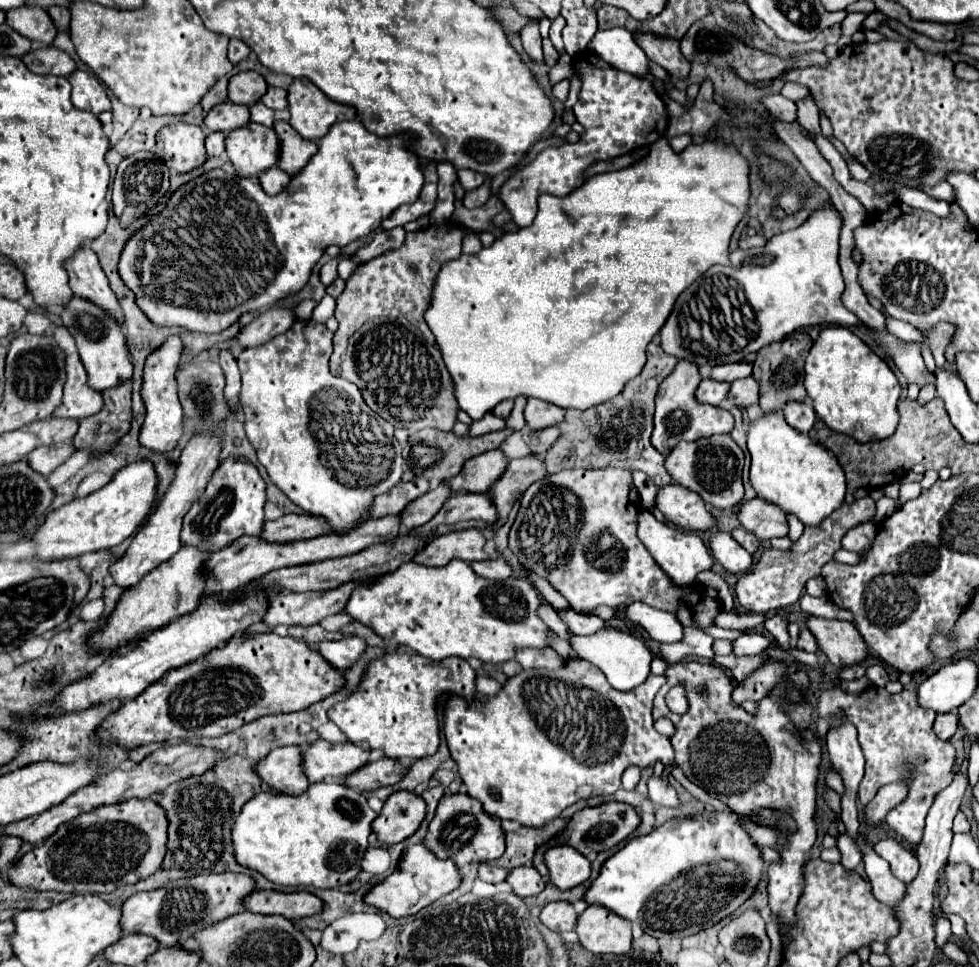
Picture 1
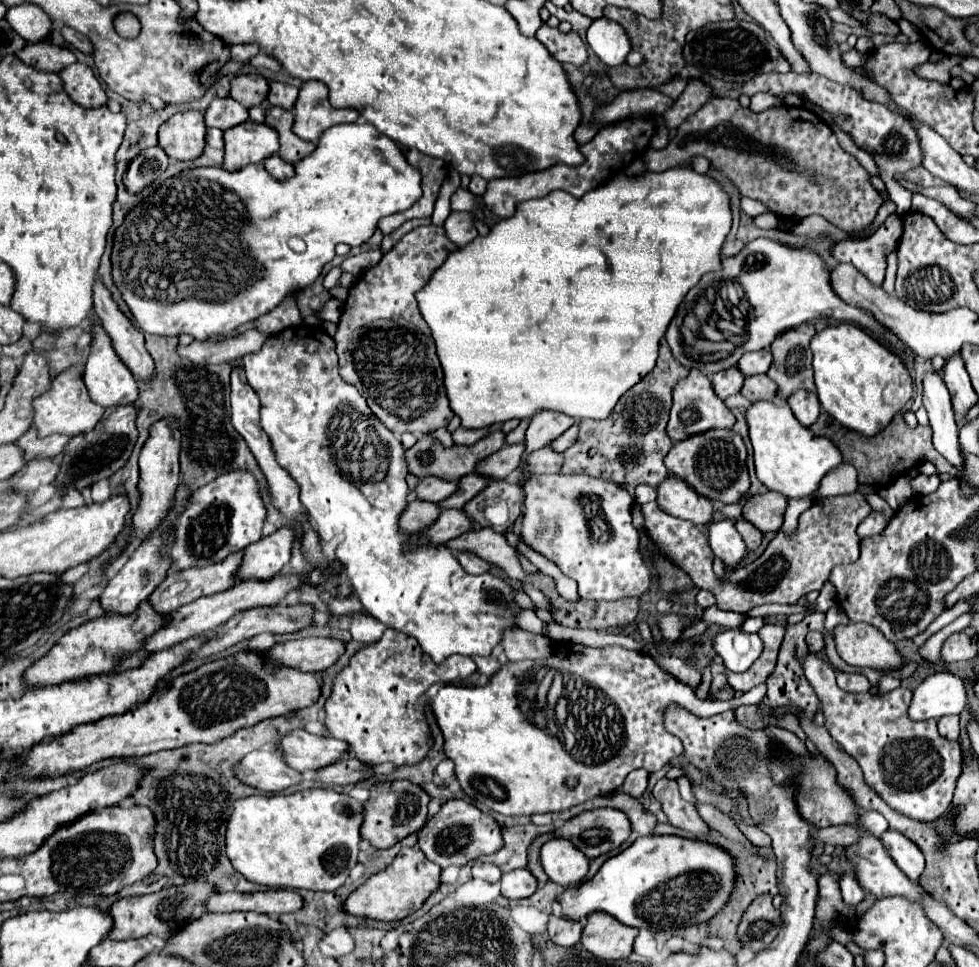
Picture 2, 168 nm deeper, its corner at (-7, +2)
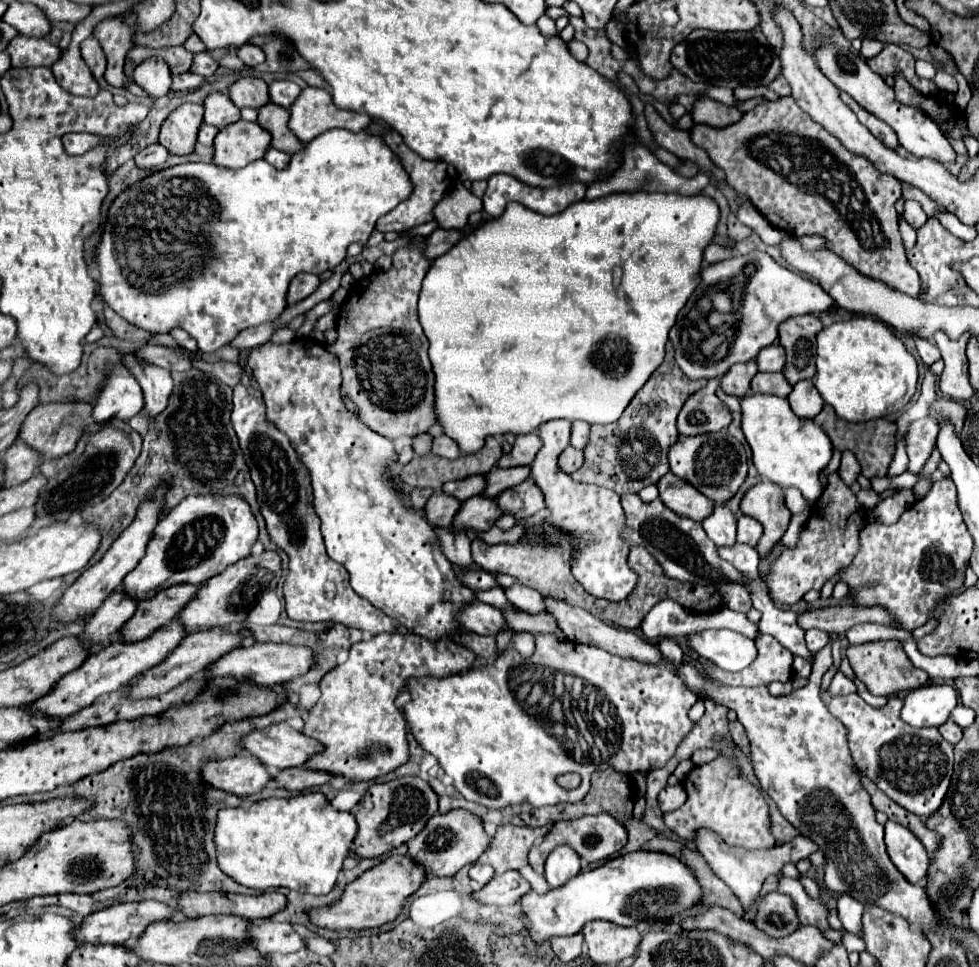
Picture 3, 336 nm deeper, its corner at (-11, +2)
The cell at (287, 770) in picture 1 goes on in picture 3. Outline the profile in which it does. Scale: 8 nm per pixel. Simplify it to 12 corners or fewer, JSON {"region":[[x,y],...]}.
{"region":[[250,755],[198,769],[212,787],[238,797],[262,791],[266,767]]}

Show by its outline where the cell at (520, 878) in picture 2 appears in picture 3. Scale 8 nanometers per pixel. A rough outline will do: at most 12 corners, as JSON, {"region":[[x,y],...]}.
{"region":[[518,871],[492,877],[472,897],[482,905],[516,903],[530,885]]}

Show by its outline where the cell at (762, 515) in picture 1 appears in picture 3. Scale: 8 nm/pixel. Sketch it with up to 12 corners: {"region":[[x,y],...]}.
{"region":[[770,481],[750,487],[740,511],[762,523],[756,551],[764,559],[792,517],[782,489]]}

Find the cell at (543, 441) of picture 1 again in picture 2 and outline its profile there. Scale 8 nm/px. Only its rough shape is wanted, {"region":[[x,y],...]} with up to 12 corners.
{"region":[[572,425],[550,443],[552,451],[566,451],[578,435]]}

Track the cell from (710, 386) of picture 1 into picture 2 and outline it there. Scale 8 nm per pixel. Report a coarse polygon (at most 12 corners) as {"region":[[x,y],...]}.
{"region":[[730,367],[712,379],[714,393],[726,399],[742,389],[744,375]]}

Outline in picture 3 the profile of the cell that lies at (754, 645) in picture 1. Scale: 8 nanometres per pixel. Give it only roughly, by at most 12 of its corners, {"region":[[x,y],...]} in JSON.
{"region":[[730,629],[688,635],[688,647],[724,671],[758,655],[754,641]]}

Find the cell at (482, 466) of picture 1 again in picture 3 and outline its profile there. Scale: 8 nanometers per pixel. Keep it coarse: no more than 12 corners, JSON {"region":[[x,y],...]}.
{"region":[[536,433],[518,435],[498,467],[530,465],[542,447]]}

